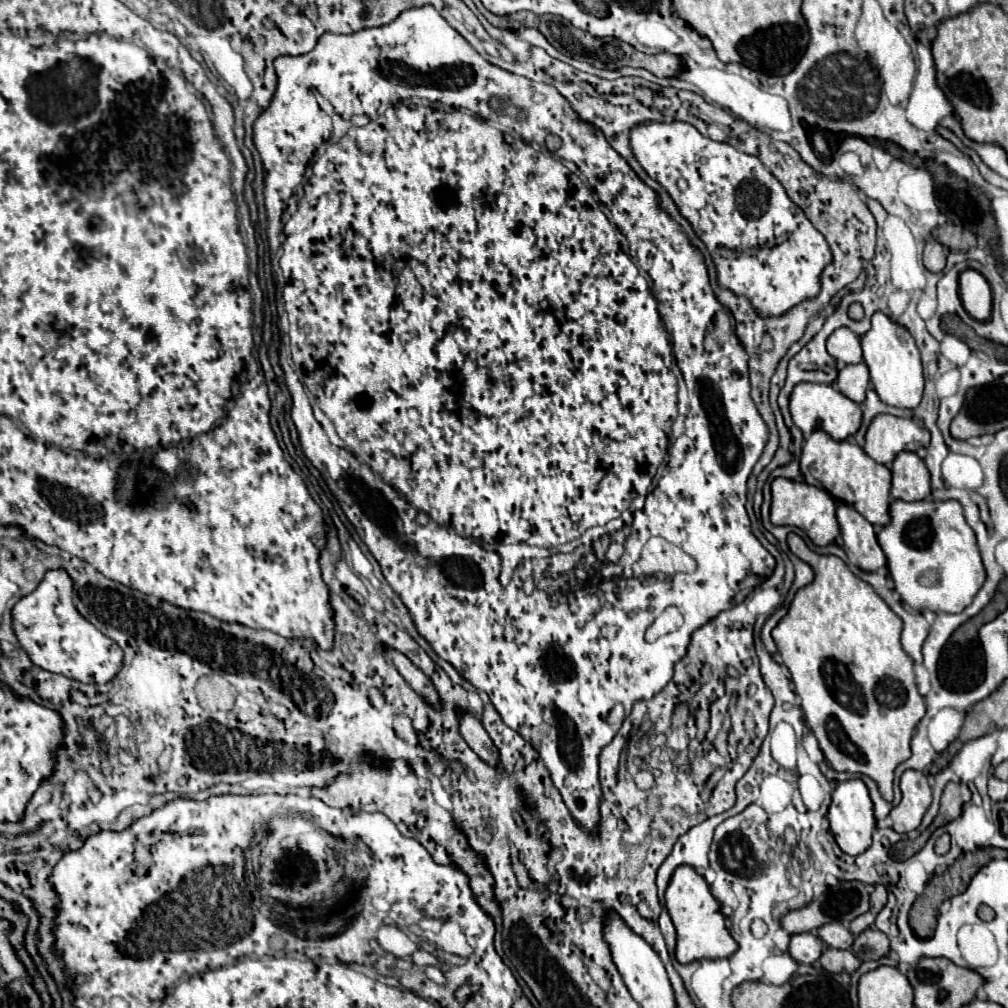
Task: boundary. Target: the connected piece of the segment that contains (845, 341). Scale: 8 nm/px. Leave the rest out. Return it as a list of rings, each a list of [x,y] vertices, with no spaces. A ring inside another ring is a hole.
[[[837,328],[827,340],[827,352],[843,364],[859,364],[863,362],[861,342],[859,336],[853,334],[849,328]]]

